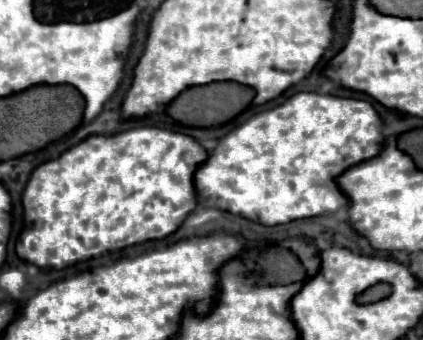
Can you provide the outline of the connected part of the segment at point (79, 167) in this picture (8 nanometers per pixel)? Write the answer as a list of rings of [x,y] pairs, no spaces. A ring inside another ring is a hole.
[[[134,127],[118,135],[90,135],[58,159],[42,163],[24,189],[26,229],[16,241],[20,259],[64,269],[106,251],[174,233],[196,207],[194,173],[208,157],[190,135]]]

